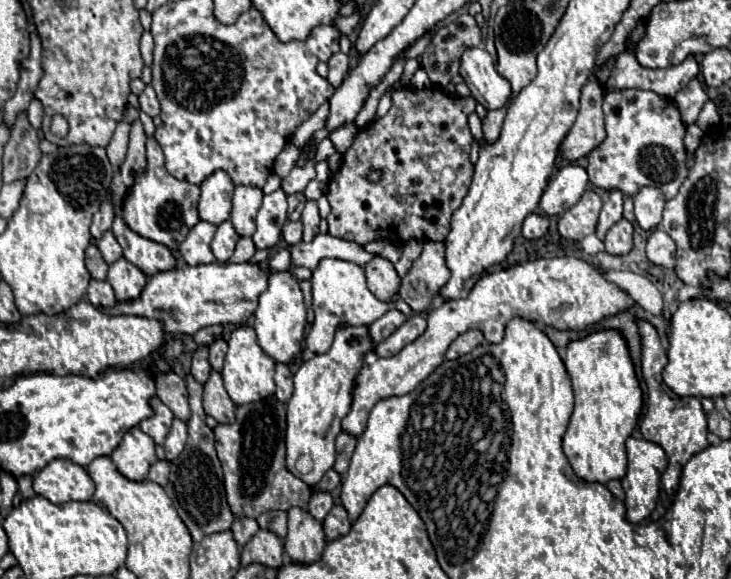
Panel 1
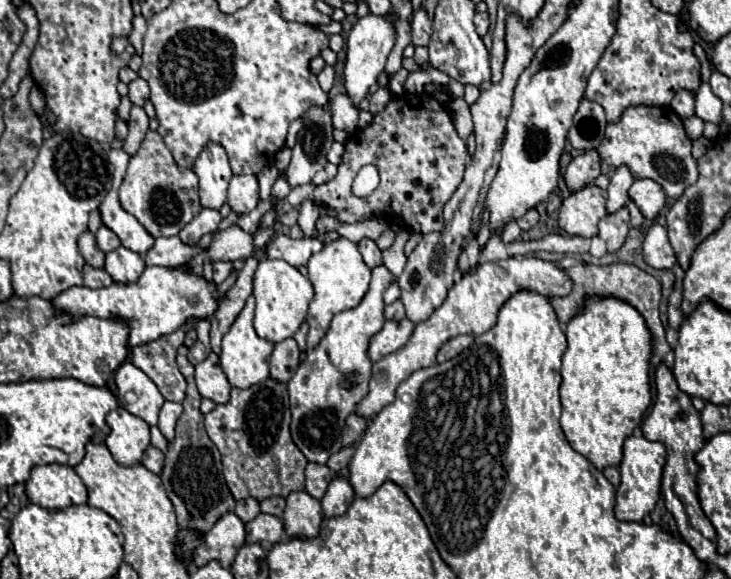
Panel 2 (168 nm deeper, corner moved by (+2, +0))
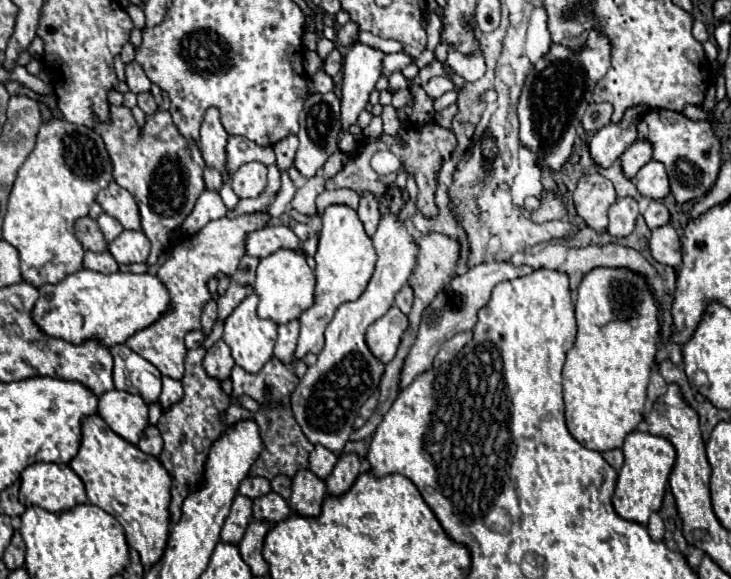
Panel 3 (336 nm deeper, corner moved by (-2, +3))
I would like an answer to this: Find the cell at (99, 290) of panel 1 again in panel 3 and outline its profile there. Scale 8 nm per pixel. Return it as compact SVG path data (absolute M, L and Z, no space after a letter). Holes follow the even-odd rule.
M86 251L84 267L90 271L98 271L98 273L116 273L118 271L118 263L110 251L102 251L102 253Z

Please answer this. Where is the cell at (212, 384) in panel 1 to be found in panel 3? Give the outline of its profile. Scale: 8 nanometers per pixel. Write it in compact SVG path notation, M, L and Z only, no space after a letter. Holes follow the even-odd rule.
M218 339L208 351L206 351L206 357L204 357L204 369L208 371L208 375L224 381L230 377L230 371L232 371L232 365L234 365L234 359L230 355L230 347Z

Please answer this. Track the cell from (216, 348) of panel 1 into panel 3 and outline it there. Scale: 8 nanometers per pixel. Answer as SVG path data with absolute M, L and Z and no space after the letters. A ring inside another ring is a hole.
M244 255L238 271L230 277L230 287L226 291L226 295L218 297L218 317L224 321L224 317L228 317L228 313L232 313L232 309L236 309L236 305L248 297L248 293L254 293L254 275L256 275L256 265L260 259Z

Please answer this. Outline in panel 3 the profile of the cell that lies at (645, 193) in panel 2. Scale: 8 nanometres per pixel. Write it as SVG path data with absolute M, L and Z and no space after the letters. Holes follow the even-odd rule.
M648 161L634 177L634 183L638 187L638 191L646 197L654 197L654 199L664 199L670 193L670 185L668 185L668 175L666 169L660 161Z

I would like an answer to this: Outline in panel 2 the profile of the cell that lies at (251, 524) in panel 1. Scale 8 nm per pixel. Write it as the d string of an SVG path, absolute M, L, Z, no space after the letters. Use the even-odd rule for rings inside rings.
M238 500L234 512L246 524L260 514L260 504L256 504L256 500Z

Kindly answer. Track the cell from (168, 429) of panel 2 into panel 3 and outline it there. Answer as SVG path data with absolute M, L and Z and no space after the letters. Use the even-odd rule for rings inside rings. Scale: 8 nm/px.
M162 377L162 393L158 399L162 409L168 409L168 405L172 405L172 401L180 401L180 393L184 393L180 381L176 381L172 377Z

